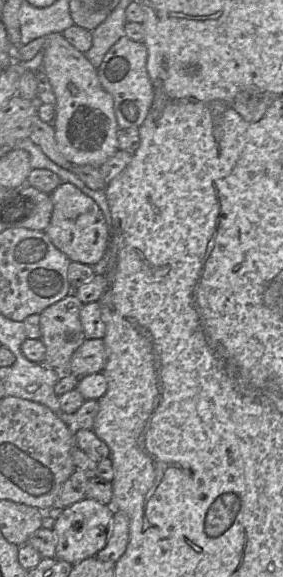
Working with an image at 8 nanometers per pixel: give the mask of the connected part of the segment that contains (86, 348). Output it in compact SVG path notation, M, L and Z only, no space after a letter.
M85 339L74 352L67 373L77 378L101 372L105 365L105 345L103 339Z

